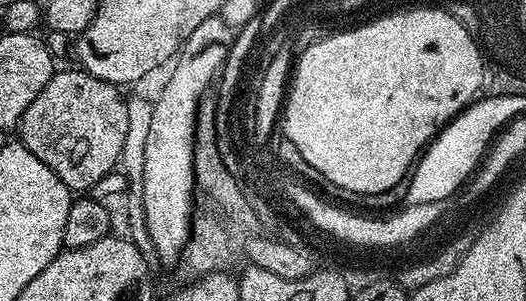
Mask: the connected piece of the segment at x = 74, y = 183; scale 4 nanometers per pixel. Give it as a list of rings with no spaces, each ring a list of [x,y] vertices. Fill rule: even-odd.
[[[57,69],[43,85],[43,93],[23,113],[19,141],[56,173],[70,192],[88,192],[118,166],[127,136],[129,104],[117,91],[114,84],[80,69]]]

